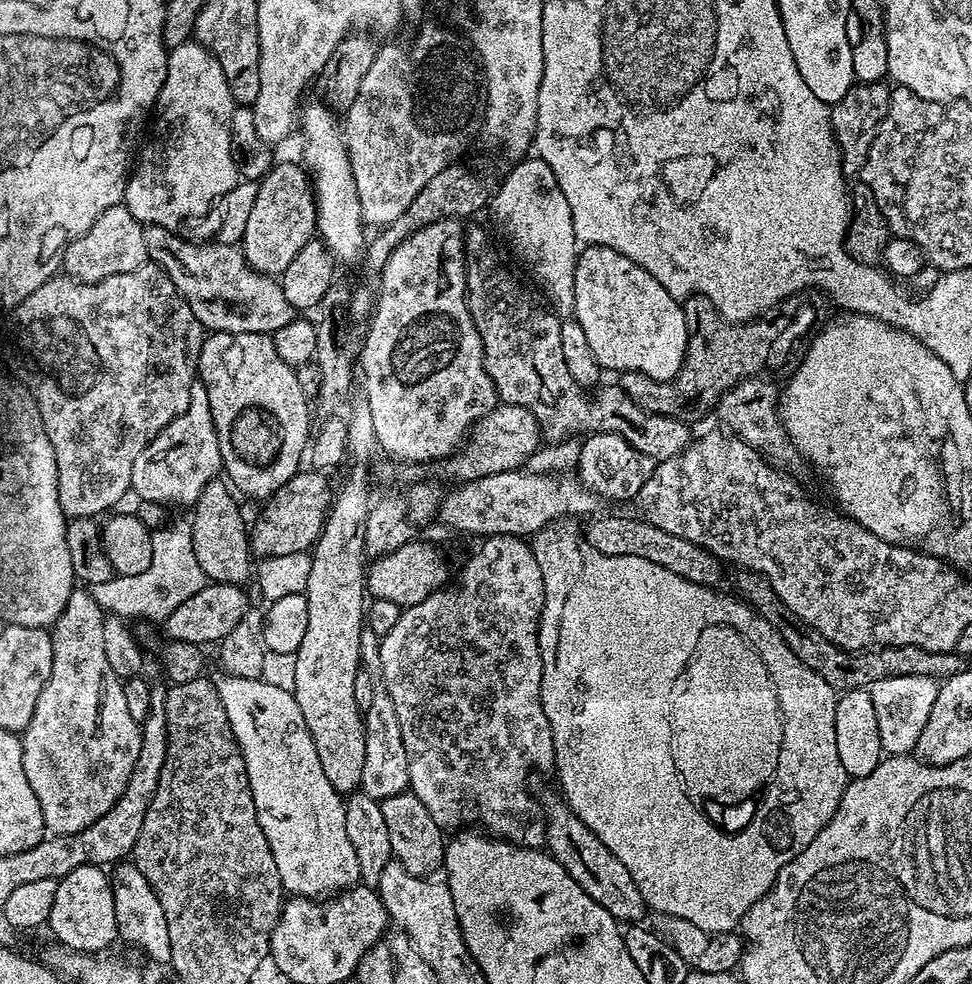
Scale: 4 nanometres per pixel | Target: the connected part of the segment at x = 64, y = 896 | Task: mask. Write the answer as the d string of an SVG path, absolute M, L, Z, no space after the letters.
M78 866L78 870L70 870L70 874L63 876L56 886L54 906L50 906L46 928L60 939L57 941L63 947L78 953L100 954L105 951L103 948L117 943L114 894L109 873L103 867Z

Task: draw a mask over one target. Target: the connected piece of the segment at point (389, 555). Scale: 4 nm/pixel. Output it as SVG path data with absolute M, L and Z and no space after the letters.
M416 538L393 548L383 556L375 557L366 568L366 588L375 599L385 599L400 605L401 609L422 602L430 594L441 591L449 583L448 564L432 544L423 544Z

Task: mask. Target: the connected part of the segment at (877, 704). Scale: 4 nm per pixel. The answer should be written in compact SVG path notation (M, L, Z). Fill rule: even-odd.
M891 676L874 681L868 693L874 704L874 715L878 717L878 738L880 747L887 755L902 756L915 749L918 734L922 734L922 726L926 726L926 718L930 718L930 709L934 707L934 698L938 698L940 684L934 678L921 676Z

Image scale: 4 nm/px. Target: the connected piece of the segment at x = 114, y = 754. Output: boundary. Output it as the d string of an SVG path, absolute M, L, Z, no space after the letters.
M74 590L59 619L56 620L55 624L51 625L52 649L54 650L52 673L38 698L36 709L34 710L34 718L28 723L28 727L22 733L22 770L26 770L26 778L30 781L30 790L34 790L34 798L38 798L38 806L42 806L42 818L44 819L45 829L54 836L74 834L78 830L90 826L90 822L98 822L98 818L102 818L102 814L106 814L110 810L110 806L114 806L118 802L118 798L126 790L128 779L130 778L130 770L134 770L134 762L138 762L141 725L134 718L130 718L130 710L126 706L126 694L124 693L123 683L120 677L114 674L114 670L110 670L110 662L106 659L106 630L104 629L106 613L96 601L96 596L88 592L91 591Z

